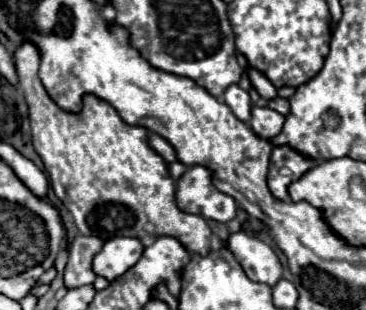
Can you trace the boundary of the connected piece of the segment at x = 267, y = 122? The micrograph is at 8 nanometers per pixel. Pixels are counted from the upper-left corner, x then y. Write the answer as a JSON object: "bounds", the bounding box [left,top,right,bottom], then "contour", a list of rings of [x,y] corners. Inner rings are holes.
{"bounds":[250,107,286,141],"contour":[[[254,107],[250,127],[258,137],[270,141],[276,135],[280,135],[284,121],[286,121],[284,115],[280,115],[278,111],[272,111],[270,107]]]}

